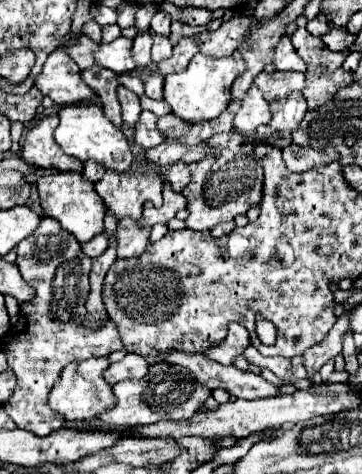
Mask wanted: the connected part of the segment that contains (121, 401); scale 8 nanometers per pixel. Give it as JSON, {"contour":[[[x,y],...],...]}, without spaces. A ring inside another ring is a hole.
{"contour":[[[154,362],[142,380],[114,384],[114,394],[118,398],[116,406],[100,414],[100,420],[112,428],[134,428],[138,424],[154,424],[158,420],[186,420],[198,412],[206,398],[212,396],[212,392],[206,390],[206,386],[200,386],[188,370],[182,370],[182,366],[170,366],[168,362]]]}

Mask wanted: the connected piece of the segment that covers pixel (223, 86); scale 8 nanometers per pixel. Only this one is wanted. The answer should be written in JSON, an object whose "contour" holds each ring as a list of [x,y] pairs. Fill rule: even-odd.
{"contour":[[[240,52],[238,58],[206,58],[206,54],[196,54],[182,74],[170,74],[164,78],[164,100],[180,120],[188,124],[208,122],[226,110],[230,100],[228,88],[244,70],[246,64]]]}

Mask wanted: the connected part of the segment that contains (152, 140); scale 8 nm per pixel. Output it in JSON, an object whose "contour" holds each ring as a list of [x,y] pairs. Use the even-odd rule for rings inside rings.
{"contour":[[[144,110],[140,114],[136,126],[134,126],[134,142],[138,146],[142,146],[144,150],[154,148],[154,146],[158,146],[162,142],[162,134],[158,132],[156,122],[158,122],[158,116],[148,112],[148,110]]]}

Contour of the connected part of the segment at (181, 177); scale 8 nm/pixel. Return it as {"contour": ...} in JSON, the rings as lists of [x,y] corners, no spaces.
{"contour":[[[176,162],[168,174],[166,174],[166,182],[170,182],[174,186],[176,192],[182,192],[186,188],[186,184],[190,182],[190,170],[188,170],[188,164],[182,164],[182,162]]]}

